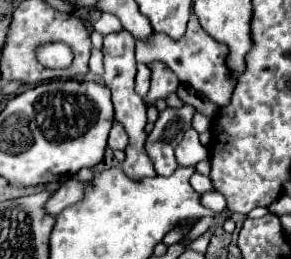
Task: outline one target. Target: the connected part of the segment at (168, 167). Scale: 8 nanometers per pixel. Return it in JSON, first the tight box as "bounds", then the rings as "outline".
{"bounds":[147,104,195,176],"outline":[[[183,104],[181,108],[165,108],[159,112],[159,118],[155,122],[153,132],[147,140],[147,154],[151,154],[151,160],[155,162],[155,170],[161,176],[173,174],[177,170],[175,162],[175,146],[181,142],[183,134],[191,128],[195,116],[195,108],[189,104]]]}

